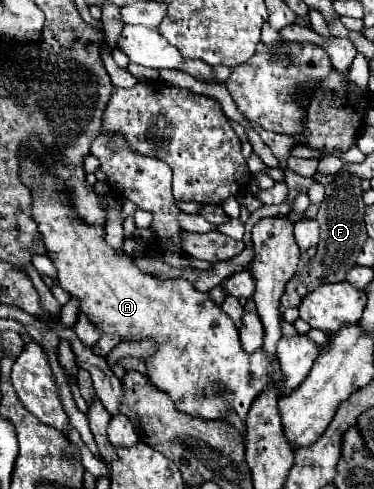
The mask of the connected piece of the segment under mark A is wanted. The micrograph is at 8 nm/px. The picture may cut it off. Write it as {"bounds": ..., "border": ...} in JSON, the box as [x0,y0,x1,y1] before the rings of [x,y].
{"bounds":[20,156,280,420],"border":[[[30,156],[22,160],[20,178],[32,188],[32,216],[38,222],[48,256],[54,260],[60,286],[80,300],[80,312],[106,334],[120,334],[122,340],[152,336],[158,342],[158,352],[146,358],[148,380],[168,392],[178,410],[190,416],[218,420],[232,408],[240,418],[246,418],[252,400],[266,388],[270,376],[276,378],[280,388],[280,364],[270,362],[264,350],[246,354],[234,322],[208,294],[194,290],[184,278],[158,280],[142,274],[130,256],[118,256],[104,242],[104,228],[86,226],[70,210],[62,182],[36,160],[42,158]]]}

